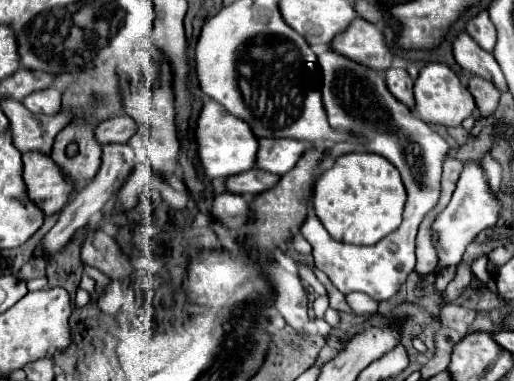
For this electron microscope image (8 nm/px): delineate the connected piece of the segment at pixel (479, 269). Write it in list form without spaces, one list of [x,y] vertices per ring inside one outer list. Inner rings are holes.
[[[482,256],[476,259],[472,264],[472,270],[475,276],[486,283],[487,287],[495,294],[498,294],[494,278],[487,272],[488,257]]]

